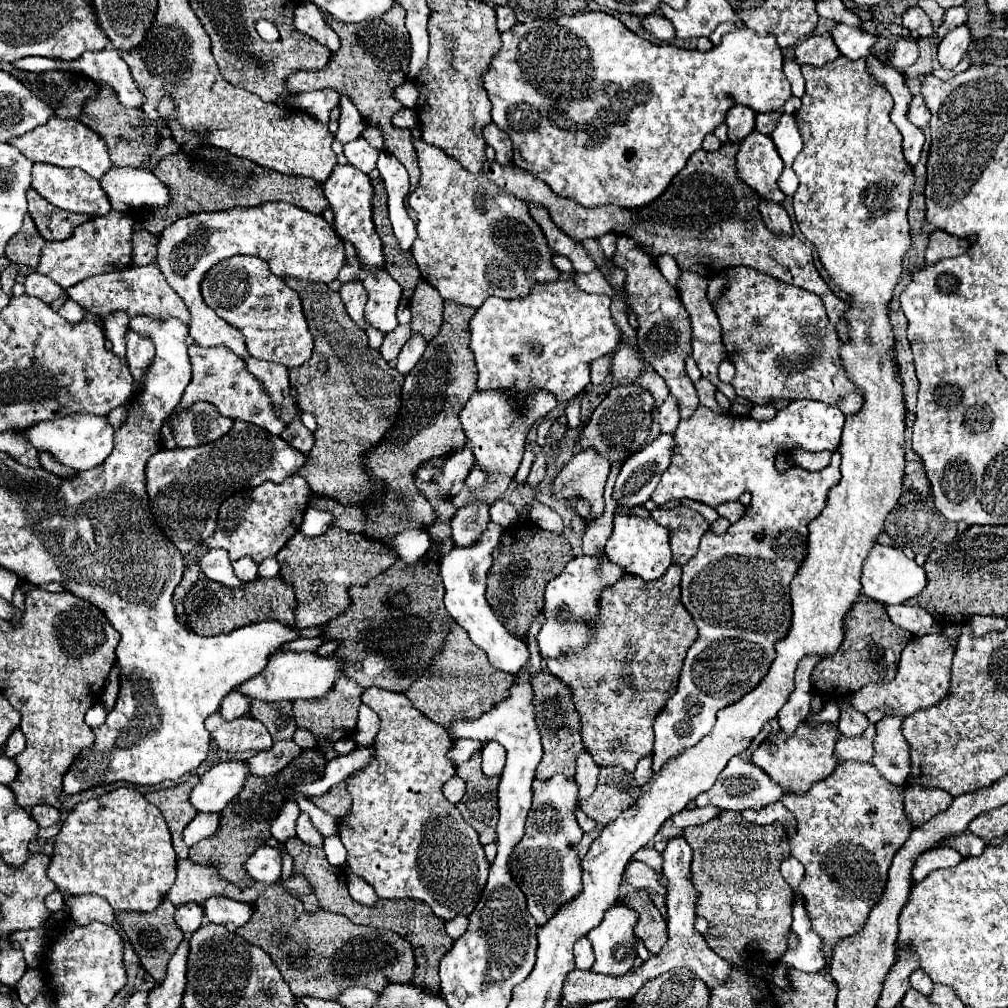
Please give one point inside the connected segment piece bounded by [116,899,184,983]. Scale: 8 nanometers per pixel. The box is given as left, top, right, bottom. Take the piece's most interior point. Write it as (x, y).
(154, 936)

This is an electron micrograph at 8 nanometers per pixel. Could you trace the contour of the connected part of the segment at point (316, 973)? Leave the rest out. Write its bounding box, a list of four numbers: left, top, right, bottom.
[236,883,416,1001]

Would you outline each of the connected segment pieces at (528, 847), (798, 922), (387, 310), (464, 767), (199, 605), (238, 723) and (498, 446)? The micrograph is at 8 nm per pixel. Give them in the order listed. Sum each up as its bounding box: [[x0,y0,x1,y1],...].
[[510,775,582,927],[774,901,828,989],[358,267,402,333],[456,751,498,845],[184,575,296,635],[206,713,272,753],[454,391,558,507]]

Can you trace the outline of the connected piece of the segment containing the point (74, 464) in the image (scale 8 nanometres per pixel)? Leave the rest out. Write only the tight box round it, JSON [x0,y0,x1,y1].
[24,413,114,471]

